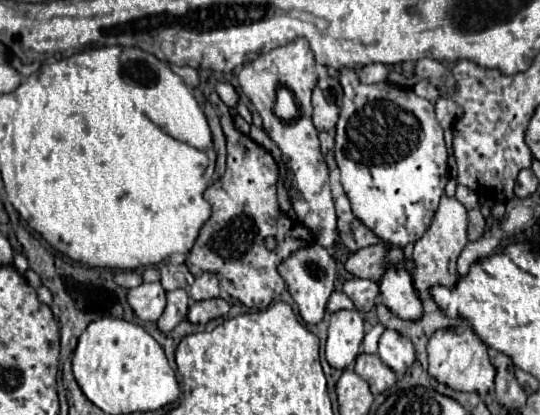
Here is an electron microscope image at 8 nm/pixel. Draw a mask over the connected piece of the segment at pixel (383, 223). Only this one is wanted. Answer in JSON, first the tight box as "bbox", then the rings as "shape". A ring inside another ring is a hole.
{"bbox":[336,69,448,247],"shape":[[[352,69],[340,71],[340,83],[344,101],[336,125],[336,163],[342,173],[342,187],[352,203],[354,215],[358,215],[366,227],[370,227],[384,243],[406,247],[424,235],[448,181],[448,151],[442,127],[434,115],[434,105],[428,99],[418,97],[412,89],[402,89],[388,81],[364,85]]]}

